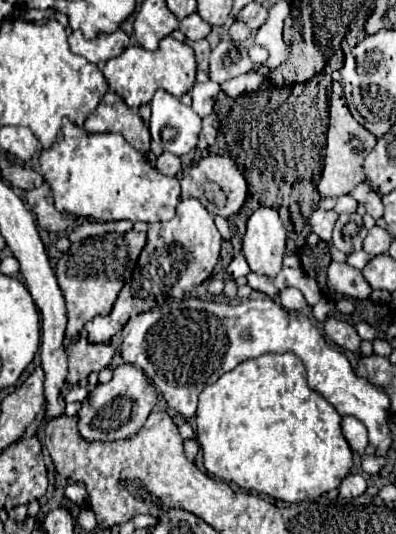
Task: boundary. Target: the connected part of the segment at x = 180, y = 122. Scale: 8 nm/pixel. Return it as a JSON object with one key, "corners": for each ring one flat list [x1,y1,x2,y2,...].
{"corners":[[157,90,151,100,151,138,167,152,185,156,197,146,201,118,165,90]]}

